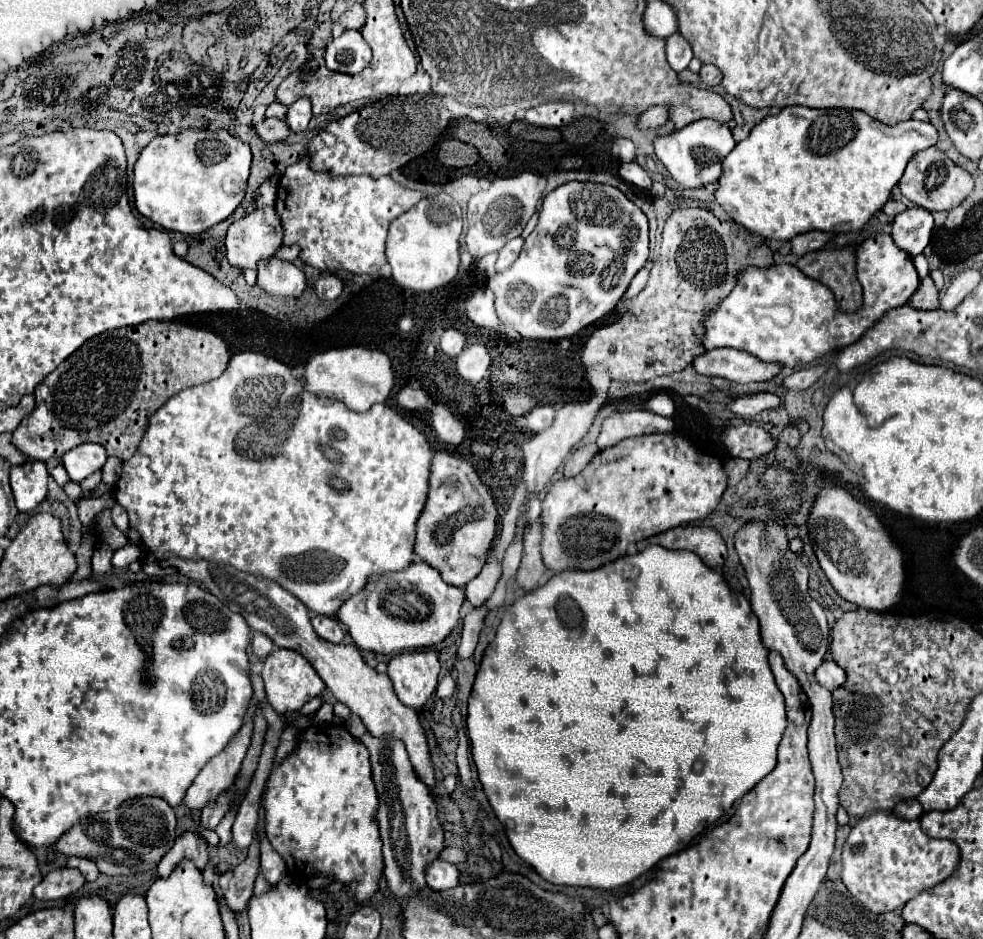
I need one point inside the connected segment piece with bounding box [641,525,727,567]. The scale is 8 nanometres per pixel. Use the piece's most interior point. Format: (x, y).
(706, 542)

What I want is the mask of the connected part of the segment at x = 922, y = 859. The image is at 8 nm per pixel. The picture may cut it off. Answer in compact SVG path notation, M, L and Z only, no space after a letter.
M877 811L857 821L843 843L841 879L847 891L871 913L887 913L905 907L913 897L939 885L959 865L959 849L953 841L927 837L919 821L905 821L891 811Z

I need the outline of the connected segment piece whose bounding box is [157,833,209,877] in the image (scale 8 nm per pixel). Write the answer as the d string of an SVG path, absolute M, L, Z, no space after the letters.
M183 833L175 845L171 847L171 851L161 859L157 873L159 877L169 877L169 873L173 871L173 867L177 867L183 859L191 859L193 863L197 863L197 869L203 871L209 859L209 847L203 839L199 839L195 833Z

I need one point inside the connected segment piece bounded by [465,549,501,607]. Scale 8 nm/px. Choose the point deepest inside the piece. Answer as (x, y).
(479, 590)

